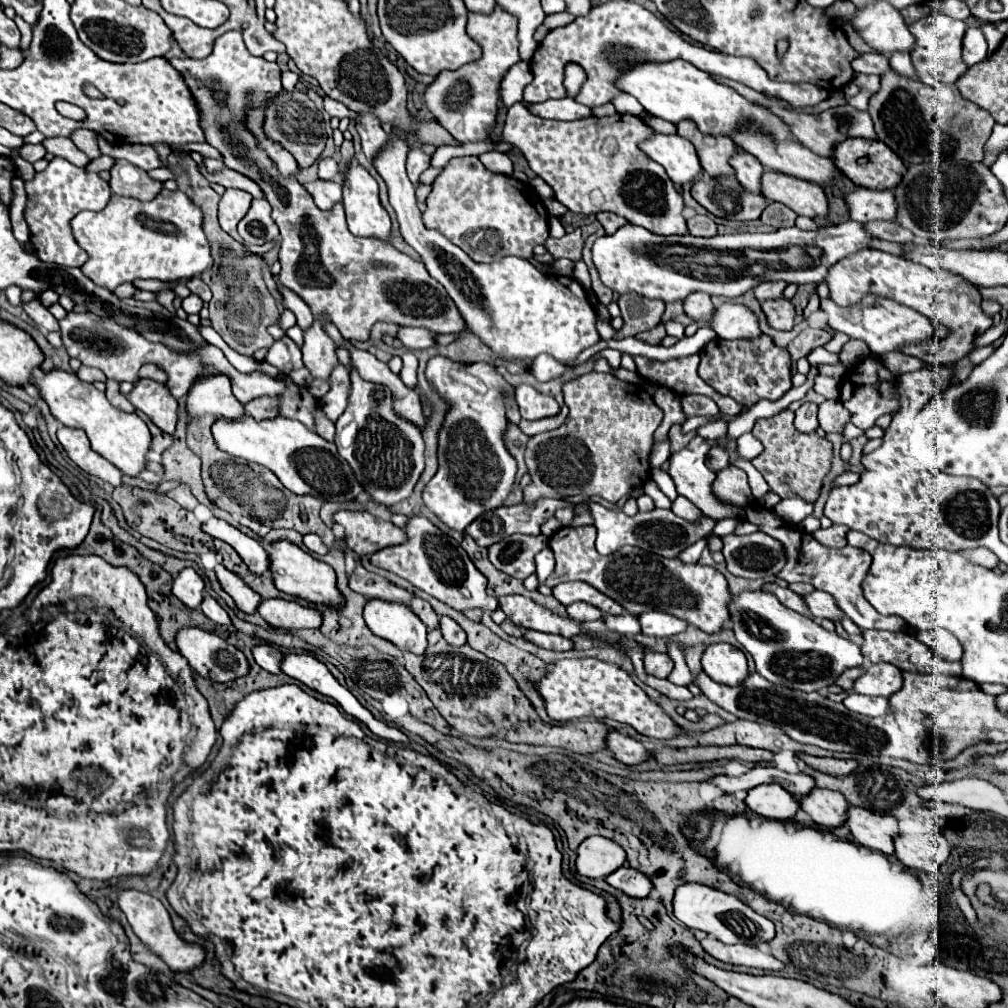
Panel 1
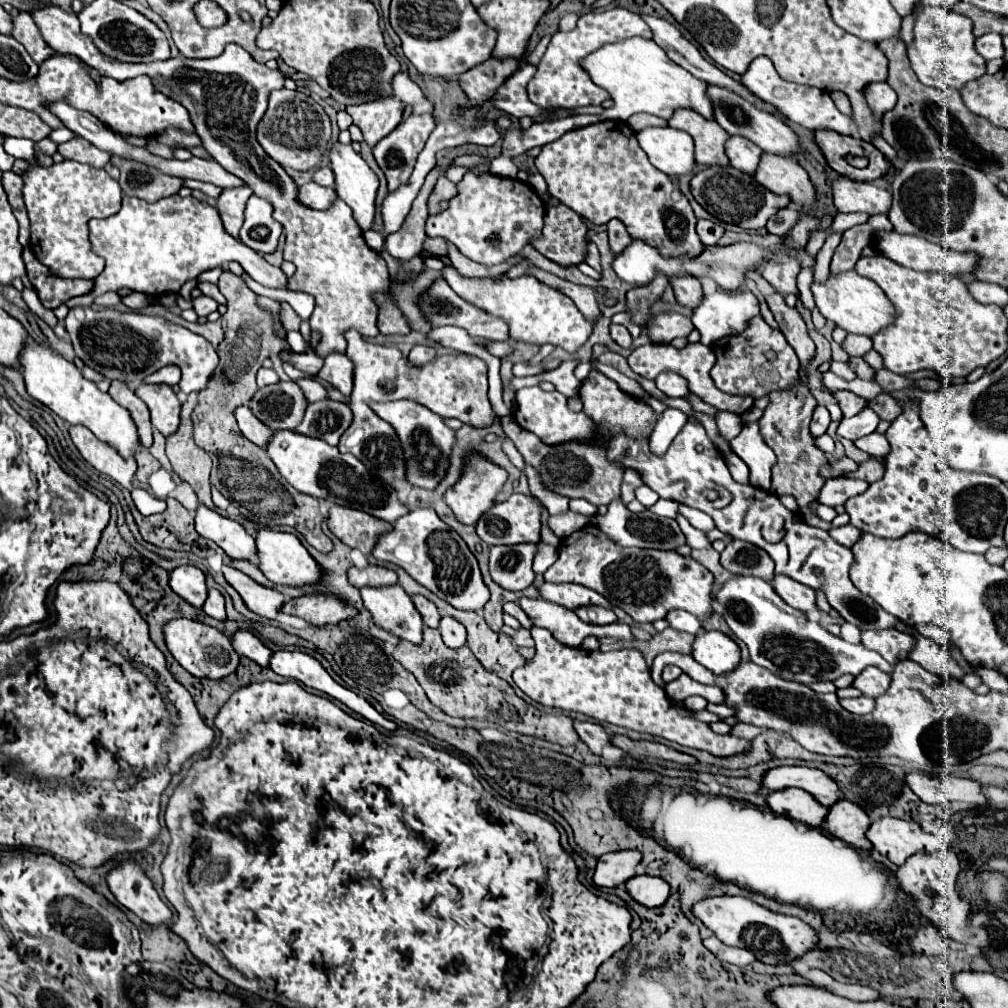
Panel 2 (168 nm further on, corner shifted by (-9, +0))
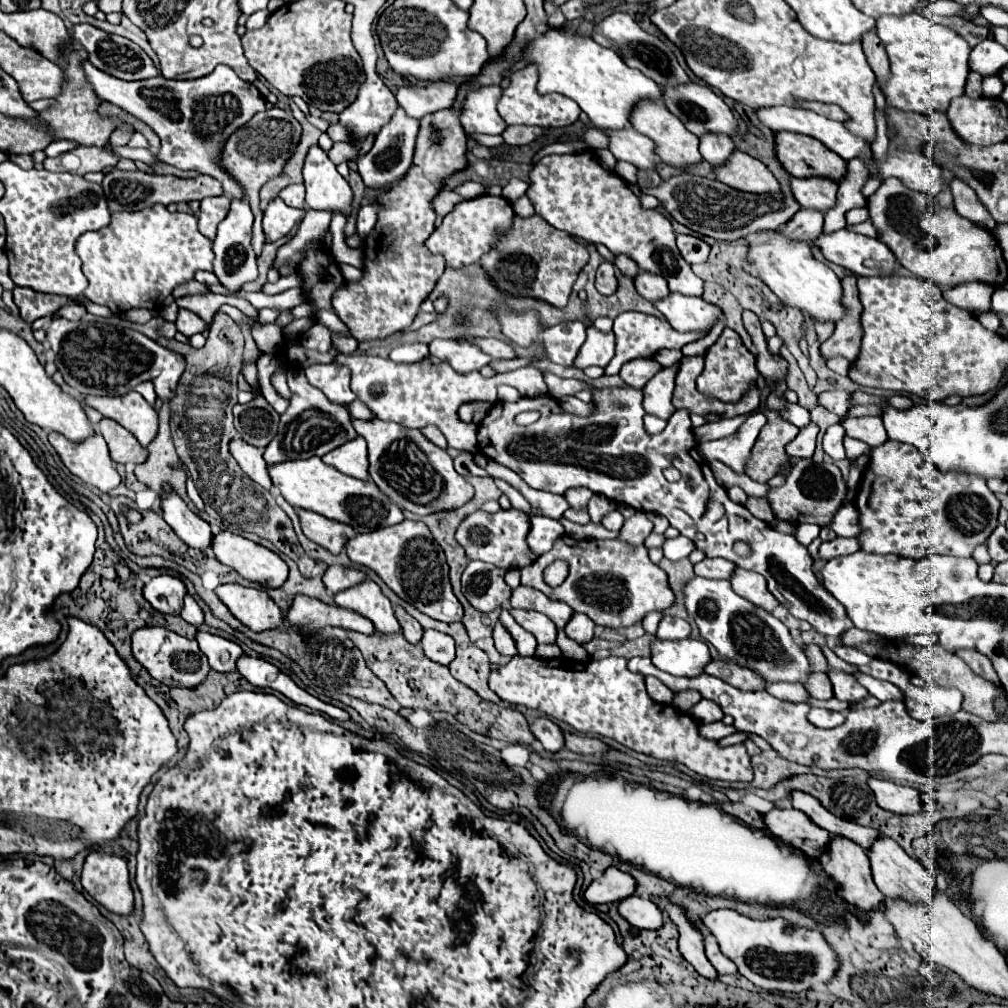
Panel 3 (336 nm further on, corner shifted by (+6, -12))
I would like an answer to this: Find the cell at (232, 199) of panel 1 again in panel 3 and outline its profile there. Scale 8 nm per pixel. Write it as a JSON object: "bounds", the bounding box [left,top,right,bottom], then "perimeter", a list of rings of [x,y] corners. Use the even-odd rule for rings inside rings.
{"bounds":[199,195,231,239],"perimeter":[[[221,195],[221,197],[207,197],[201,201],[201,213],[199,213],[199,231],[207,239],[215,239],[217,225],[225,219],[229,211],[231,199]]]}

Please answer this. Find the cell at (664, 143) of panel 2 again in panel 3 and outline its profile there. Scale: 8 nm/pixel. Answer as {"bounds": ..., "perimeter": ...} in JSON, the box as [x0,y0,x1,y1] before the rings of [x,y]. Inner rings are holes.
{"bounds":[605,129,657,169],"perimeter":[[[605,129],[605,135],[609,135],[609,151],[615,155],[615,159],[623,159],[633,163],[639,169],[649,169],[657,165],[655,157],[655,143],[641,135],[637,129]]]}

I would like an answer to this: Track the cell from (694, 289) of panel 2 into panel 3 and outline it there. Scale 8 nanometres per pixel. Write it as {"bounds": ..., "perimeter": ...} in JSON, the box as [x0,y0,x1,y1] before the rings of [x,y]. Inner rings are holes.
{"bounds":[633,271,669,301],"perimeter":[[[639,271],[635,277],[633,277],[633,283],[635,283],[635,289],[641,297],[645,297],[647,301],[657,301],[657,299],[663,299],[667,293],[669,293],[669,287],[665,283],[665,279],[661,275],[653,275],[653,273],[645,273],[645,271]]]}

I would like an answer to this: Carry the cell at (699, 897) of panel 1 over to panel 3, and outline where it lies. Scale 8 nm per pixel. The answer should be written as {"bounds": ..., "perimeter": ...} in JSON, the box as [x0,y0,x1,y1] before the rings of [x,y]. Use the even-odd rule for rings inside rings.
{"bounds":[703,909,839,991],"perimeter":[[[717,909],[705,915],[703,923],[715,935],[723,955],[737,965],[739,973],[765,991],[809,991],[815,983],[829,983],[839,971],[839,957],[819,931],[793,927],[781,917],[757,921],[733,909]]]}

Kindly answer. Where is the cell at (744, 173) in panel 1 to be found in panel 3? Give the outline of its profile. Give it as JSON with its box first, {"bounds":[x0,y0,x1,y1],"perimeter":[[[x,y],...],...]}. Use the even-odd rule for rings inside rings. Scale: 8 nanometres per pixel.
{"bounds":[699,135,735,167],"perimeter":[[[701,135],[699,139],[699,153],[713,167],[723,165],[733,153],[733,149],[735,145],[727,135]]]}

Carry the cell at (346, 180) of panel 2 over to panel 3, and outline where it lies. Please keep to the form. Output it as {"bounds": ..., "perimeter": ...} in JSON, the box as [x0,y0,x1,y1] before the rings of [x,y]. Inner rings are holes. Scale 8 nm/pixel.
{"bounds":[303,145,353,213],"perimeter":[[[313,145],[305,157],[303,165],[303,183],[307,189],[307,207],[309,209],[329,209],[329,211],[341,211],[349,213],[349,205],[353,199],[349,183],[337,173],[333,161],[327,157],[327,153]]]}

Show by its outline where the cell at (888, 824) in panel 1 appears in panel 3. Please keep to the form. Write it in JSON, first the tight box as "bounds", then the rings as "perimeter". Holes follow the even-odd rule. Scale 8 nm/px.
{"bounds":[867,837,935,905],"perimeter":[[[879,837],[871,845],[867,855],[869,855],[869,861],[871,861],[871,871],[873,871],[875,885],[885,897],[891,897],[891,899],[897,897],[897,899],[903,899],[903,901],[913,903],[913,905],[921,905],[921,903],[933,901],[933,893],[935,893],[933,875],[919,861],[915,861],[905,851],[901,851],[901,847],[893,839]]]}

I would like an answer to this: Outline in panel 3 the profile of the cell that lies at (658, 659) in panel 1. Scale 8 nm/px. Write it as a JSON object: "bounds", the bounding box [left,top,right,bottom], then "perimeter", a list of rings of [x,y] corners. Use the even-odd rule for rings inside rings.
{"bounds":[645,677,675,703],"perimeter":[[[647,677],[645,683],[647,683],[649,697],[653,697],[653,701],[657,701],[657,703],[671,703],[671,701],[673,701],[675,693],[673,693],[669,687],[665,687],[659,679],[655,679],[655,677]]]}

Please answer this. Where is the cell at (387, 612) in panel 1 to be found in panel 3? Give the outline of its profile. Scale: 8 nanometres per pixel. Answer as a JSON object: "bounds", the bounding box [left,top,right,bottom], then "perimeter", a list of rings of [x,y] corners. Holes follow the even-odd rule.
{"bounds":[333,579,401,635],"perimeter":[[[365,579],[363,583],[357,583],[345,591],[339,591],[333,597],[333,601],[339,607],[357,611],[359,615],[367,617],[375,625],[377,633],[387,635],[387,633],[401,631],[391,601],[381,593],[381,589],[371,579]]]}

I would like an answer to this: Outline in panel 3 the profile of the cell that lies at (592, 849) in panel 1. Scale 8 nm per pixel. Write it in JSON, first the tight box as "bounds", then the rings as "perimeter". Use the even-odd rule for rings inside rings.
{"bounds":[585,867,637,903],"perimeter":[[[609,867],[599,879],[595,879],[587,887],[585,899],[589,903],[617,903],[631,897],[635,889],[637,881],[629,873],[623,873],[617,867]]]}

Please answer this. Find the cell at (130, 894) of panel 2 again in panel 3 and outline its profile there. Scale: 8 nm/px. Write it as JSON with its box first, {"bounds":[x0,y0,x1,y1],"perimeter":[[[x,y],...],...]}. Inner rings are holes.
{"bounds":[81,851,133,915],"perimeter":[[[89,851],[81,873],[83,889],[105,909],[127,915],[133,911],[133,891],[127,863],[103,851]]]}

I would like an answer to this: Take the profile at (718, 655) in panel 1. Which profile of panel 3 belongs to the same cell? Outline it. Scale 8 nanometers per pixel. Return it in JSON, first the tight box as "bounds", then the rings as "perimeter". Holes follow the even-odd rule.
{"bounds":[651,637,711,677],"perimeter":[[[691,637],[681,641],[651,641],[651,663],[671,675],[697,677],[709,661],[711,655],[703,641],[695,641]]]}

